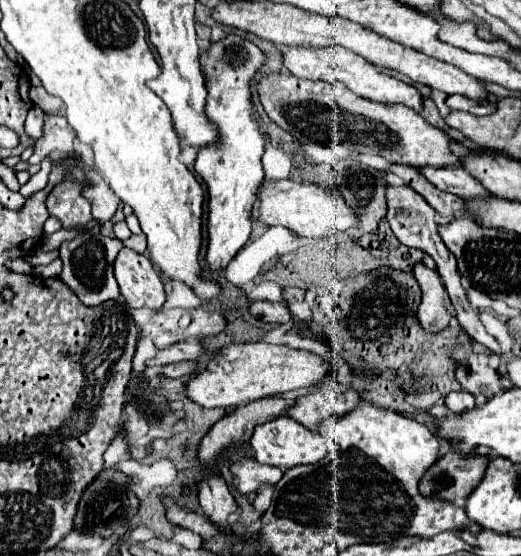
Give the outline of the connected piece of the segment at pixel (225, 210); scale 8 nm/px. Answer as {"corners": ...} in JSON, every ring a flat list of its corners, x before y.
{"corners":[[229,33,221,43,211,43,209,51,201,57,207,77,207,117,219,127,219,143,199,149,195,173,207,185,207,253,205,261,209,271,219,271,229,265,237,251,247,243,251,233,251,207,257,201,257,189,265,179,261,157,265,153,267,135,261,133,259,123,253,121,253,105,249,81,261,69,265,55,239,33]]}

